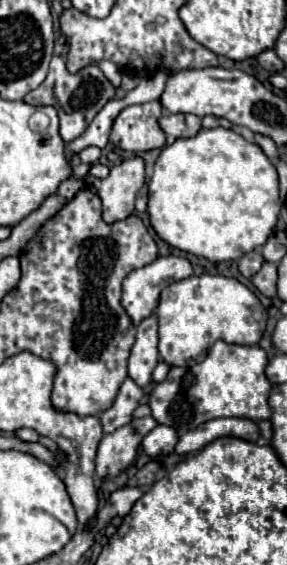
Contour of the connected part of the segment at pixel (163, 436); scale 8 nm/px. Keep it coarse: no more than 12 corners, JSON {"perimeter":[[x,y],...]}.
{"perimeter":[[156,426],[142,440],[150,458],[168,456],[178,444],[170,426]]}

